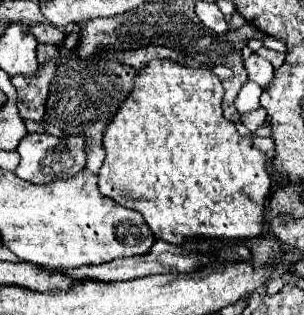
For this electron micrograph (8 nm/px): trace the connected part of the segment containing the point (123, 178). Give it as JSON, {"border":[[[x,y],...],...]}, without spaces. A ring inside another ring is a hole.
{"border":[[[158,59],[158,61],[152,61],[144,71],[138,73],[134,91],[122,103],[120,111],[114,115],[112,123],[104,131],[104,141],[102,143],[104,143],[104,149],[106,149],[106,159],[104,159],[104,165],[98,173],[98,187],[104,195],[114,199],[118,205],[140,211],[144,215],[148,227],[152,229],[154,239],[162,239],[162,241],[178,243],[178,245],[184,243],[190,237],[192,239],[238,241],[238,239],[258,237],[258,235],[262,235],[262,231],[266,227],[266,223],[264,223],[264,219],[266,219],[264,205],[266,205],[266,197],[270,195],[270,187],[272,187],[272,179],[264,169],[266,155],[262,151],[258,151],[250,143],[250,139],[240,137],[238,131],[236,131],[236,125],[232,121],[224,119],[224,115],[222,115],[222,95],[224,95],[224,89],[220,85],[220,79],[212,71],[208,71],[208,69],[190,69],[190,67],[184,67],[184,65],[168,61],[168,59]]]}

